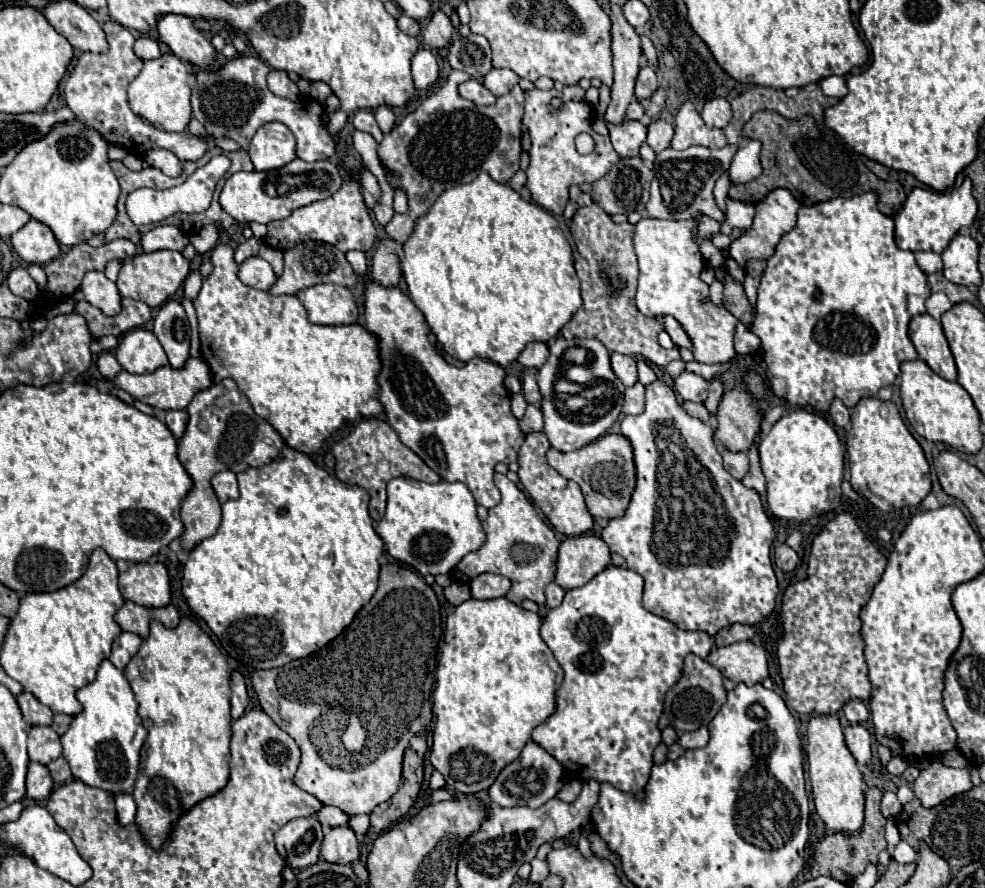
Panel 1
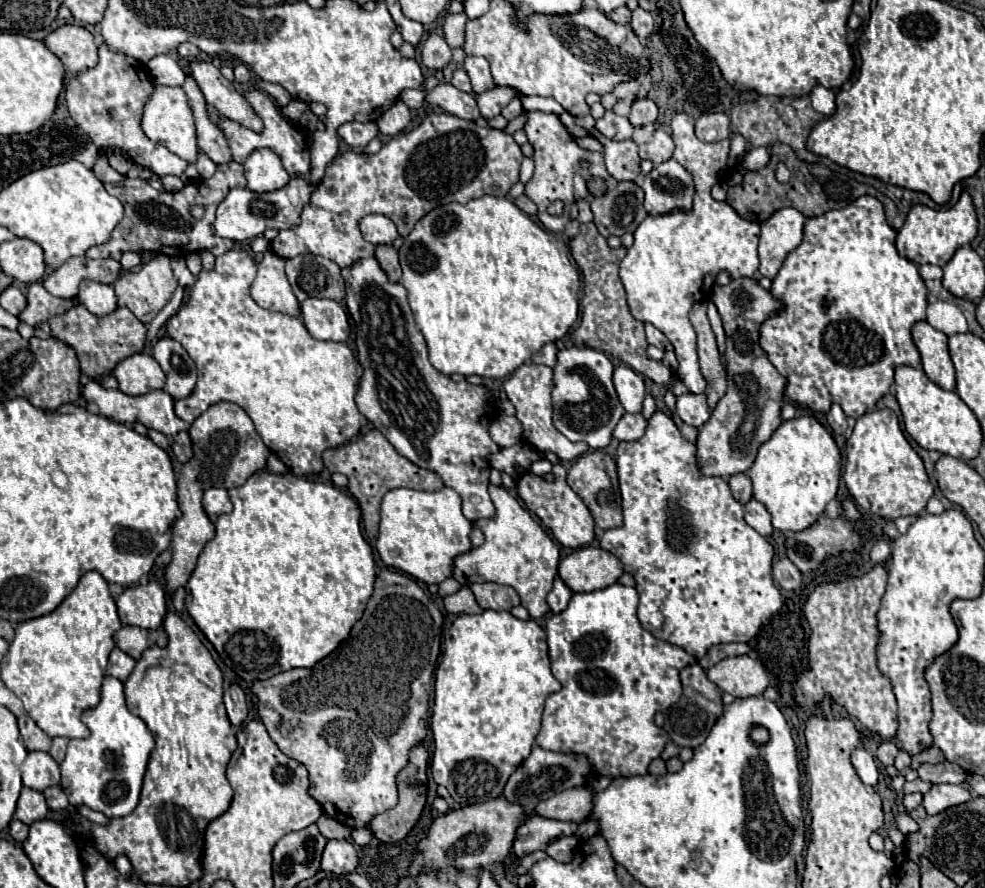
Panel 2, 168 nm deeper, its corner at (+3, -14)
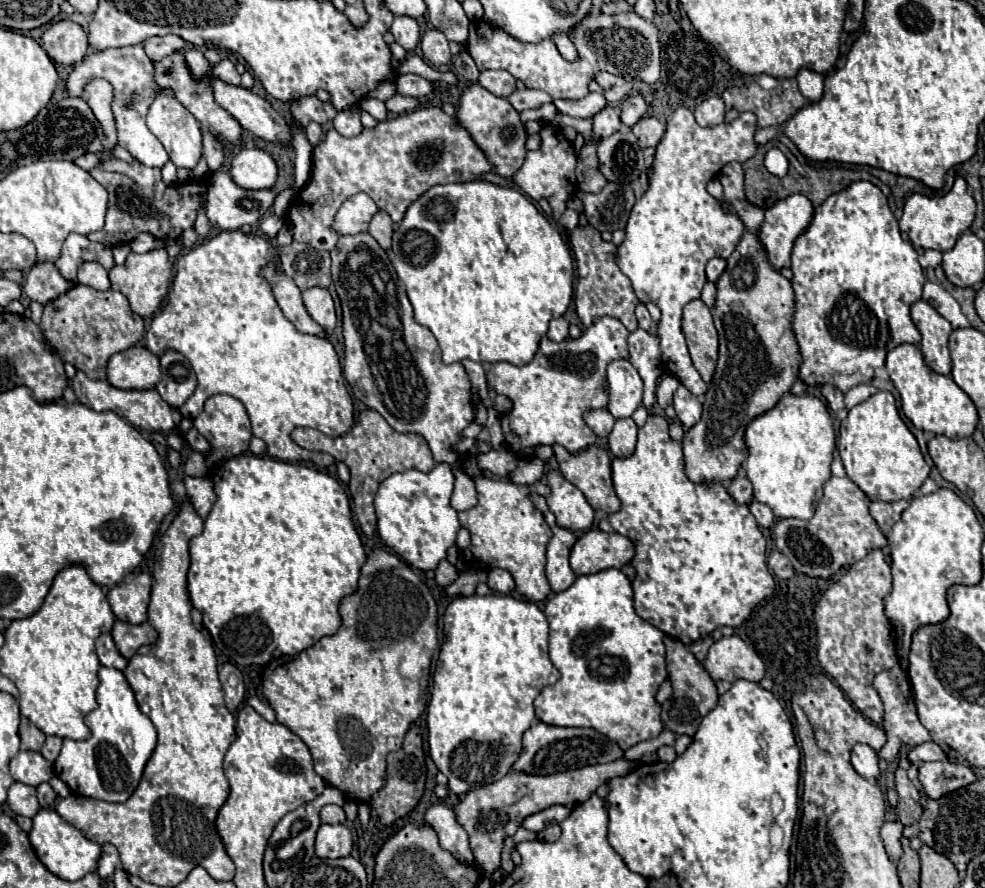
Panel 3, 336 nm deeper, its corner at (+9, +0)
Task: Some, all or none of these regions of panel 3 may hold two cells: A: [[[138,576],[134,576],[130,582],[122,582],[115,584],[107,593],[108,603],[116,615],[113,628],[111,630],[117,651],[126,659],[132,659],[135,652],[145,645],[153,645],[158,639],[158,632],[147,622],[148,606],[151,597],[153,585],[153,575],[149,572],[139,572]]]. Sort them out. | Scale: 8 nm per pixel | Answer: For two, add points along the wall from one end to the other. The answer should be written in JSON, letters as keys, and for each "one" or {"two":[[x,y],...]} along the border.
{"A":{"two":[[117,620],[122,619],[130,623],[146,622]]}}

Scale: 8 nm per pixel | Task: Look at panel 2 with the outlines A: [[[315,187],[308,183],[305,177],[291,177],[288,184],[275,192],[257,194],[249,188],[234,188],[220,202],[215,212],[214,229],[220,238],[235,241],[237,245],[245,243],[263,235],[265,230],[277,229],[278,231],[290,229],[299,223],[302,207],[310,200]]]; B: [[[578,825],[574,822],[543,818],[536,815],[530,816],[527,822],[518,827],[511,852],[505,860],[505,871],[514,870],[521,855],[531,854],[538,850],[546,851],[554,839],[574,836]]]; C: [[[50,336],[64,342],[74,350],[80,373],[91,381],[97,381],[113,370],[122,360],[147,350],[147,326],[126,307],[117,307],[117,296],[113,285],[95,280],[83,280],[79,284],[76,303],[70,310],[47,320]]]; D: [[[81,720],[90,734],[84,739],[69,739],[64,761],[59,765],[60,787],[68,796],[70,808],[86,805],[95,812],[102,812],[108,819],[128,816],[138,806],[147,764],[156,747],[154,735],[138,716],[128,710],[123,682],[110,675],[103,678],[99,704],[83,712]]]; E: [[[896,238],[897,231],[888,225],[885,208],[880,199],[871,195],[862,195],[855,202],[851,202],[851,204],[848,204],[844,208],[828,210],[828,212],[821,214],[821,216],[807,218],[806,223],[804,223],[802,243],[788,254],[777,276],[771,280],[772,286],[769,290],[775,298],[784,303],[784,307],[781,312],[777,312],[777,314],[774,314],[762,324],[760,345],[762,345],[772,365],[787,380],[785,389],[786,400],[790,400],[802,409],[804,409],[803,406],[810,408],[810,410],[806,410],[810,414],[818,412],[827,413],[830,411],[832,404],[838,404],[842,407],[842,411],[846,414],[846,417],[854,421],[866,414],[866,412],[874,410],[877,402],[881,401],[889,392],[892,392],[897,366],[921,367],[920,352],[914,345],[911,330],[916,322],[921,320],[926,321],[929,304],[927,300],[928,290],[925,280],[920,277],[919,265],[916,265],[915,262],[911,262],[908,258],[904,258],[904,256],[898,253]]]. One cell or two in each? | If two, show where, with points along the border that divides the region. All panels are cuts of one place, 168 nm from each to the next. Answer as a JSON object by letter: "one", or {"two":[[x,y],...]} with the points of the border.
{"A":"one","B":"one","C":{"two":[[76,302],[83,304],[96,315],[103,315],[117,307]]},"D":"one","E":"one"}

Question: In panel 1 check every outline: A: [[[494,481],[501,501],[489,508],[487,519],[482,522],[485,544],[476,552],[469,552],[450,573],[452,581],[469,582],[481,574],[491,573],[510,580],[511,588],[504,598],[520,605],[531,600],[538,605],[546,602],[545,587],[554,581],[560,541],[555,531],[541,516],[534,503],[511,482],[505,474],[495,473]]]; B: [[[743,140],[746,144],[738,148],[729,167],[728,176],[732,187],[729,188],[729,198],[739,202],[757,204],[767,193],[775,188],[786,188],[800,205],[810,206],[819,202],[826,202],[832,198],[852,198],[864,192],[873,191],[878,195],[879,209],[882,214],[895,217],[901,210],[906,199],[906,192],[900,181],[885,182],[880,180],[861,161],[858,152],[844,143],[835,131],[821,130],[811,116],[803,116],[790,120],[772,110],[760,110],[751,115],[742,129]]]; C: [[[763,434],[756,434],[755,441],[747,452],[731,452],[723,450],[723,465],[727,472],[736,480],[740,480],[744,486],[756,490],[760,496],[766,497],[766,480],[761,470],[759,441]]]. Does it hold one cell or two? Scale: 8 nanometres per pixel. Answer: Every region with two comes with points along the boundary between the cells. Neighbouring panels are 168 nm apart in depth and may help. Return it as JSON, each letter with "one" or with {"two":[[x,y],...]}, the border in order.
{"A":"one","B":{"two":[[746,140],[755,139],[761,145],[759,158],[762,171],[755,179],[732,186]]},"C":{"two":[[747,452],[749,466],[741,480]]}}

